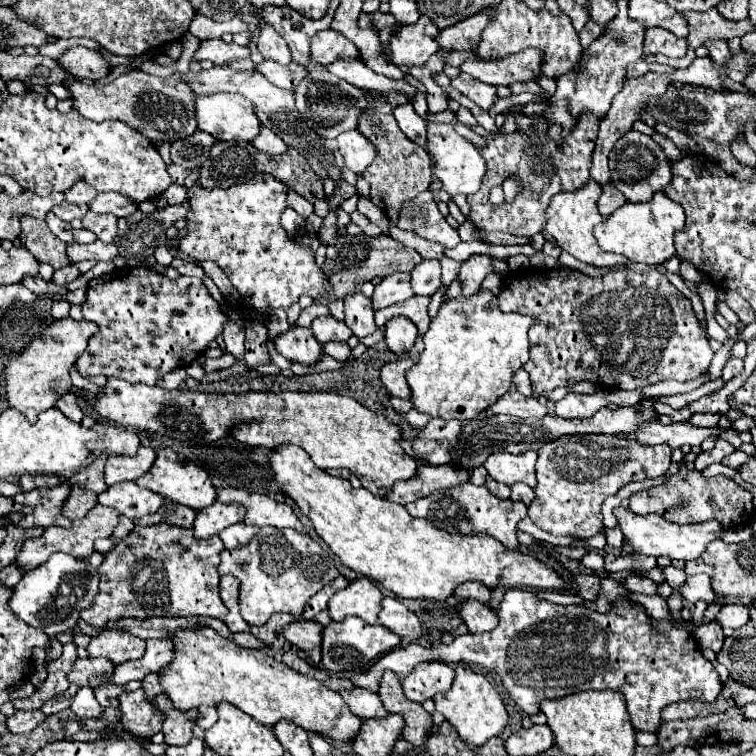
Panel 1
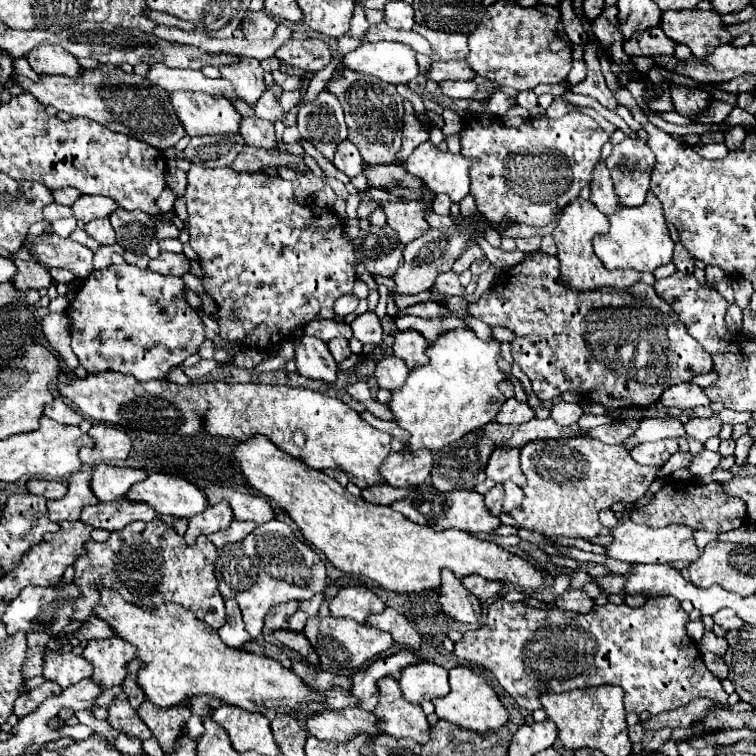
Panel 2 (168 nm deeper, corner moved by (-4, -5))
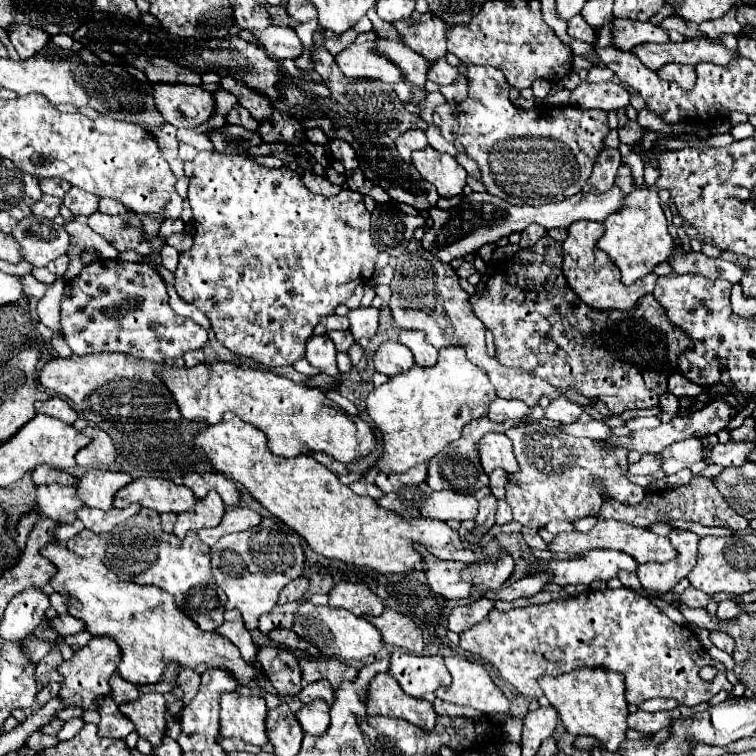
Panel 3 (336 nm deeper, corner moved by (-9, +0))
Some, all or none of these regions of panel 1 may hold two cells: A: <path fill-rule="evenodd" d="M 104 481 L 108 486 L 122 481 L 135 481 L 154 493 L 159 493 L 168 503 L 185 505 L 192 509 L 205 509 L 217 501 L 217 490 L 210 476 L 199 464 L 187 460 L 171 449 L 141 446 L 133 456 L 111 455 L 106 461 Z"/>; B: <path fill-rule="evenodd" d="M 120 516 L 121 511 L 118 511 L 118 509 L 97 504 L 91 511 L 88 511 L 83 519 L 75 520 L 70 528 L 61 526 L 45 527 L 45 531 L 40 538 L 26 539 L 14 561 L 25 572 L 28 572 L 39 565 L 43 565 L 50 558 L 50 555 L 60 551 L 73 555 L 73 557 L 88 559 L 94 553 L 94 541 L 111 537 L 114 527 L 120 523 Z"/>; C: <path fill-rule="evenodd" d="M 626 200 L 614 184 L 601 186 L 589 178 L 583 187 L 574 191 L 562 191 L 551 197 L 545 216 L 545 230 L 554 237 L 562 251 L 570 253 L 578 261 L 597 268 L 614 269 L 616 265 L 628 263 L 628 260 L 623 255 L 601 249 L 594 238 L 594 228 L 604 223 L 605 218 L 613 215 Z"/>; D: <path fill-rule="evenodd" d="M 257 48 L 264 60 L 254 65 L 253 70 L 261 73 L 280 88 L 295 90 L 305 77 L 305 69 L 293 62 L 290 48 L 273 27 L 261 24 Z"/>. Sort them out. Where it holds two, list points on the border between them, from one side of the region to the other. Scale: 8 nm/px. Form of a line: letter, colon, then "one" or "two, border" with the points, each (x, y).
A: two, border (157, 449), (153, 463), (136, 481)
B: one
C: two, border (602, 186), (597, 201), (597, 208), (604, 218)
D: two, border (264, 60), (271, 59), (284, 66), (287, 66), (292, 61)

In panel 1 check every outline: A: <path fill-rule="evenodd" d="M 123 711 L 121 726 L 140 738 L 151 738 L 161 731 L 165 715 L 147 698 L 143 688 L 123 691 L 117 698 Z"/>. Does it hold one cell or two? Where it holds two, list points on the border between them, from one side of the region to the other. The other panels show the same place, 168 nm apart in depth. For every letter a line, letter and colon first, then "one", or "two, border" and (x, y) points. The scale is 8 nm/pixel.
A: one

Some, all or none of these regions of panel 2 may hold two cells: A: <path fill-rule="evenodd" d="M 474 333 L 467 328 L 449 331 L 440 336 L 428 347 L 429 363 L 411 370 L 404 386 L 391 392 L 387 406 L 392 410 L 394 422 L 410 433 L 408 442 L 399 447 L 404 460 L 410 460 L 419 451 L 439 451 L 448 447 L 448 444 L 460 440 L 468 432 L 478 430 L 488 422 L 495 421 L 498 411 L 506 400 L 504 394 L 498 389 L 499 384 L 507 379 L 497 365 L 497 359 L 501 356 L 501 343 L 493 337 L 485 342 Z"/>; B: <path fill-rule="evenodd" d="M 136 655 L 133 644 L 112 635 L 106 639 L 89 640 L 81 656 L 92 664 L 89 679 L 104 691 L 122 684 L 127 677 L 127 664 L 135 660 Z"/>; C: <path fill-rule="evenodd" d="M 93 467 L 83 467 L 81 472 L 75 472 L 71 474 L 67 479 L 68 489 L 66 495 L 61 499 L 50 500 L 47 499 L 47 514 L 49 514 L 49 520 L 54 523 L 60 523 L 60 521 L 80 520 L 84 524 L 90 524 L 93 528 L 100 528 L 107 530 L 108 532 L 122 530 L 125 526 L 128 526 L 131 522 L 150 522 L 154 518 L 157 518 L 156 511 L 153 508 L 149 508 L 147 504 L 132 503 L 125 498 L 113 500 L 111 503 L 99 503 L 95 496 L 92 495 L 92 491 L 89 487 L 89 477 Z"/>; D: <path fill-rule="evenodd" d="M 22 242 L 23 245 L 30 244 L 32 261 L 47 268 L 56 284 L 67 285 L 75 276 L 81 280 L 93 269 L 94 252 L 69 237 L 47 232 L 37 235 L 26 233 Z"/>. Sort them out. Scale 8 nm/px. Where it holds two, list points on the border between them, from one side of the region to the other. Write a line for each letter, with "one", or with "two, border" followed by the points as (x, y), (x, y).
A: one
B: one
C: two, border (98, 503), (86, 505), (80, 511), (79, 519)
D: two, border (48, 269), (53, 266), (63, 267), (68, 269), (74, 276)

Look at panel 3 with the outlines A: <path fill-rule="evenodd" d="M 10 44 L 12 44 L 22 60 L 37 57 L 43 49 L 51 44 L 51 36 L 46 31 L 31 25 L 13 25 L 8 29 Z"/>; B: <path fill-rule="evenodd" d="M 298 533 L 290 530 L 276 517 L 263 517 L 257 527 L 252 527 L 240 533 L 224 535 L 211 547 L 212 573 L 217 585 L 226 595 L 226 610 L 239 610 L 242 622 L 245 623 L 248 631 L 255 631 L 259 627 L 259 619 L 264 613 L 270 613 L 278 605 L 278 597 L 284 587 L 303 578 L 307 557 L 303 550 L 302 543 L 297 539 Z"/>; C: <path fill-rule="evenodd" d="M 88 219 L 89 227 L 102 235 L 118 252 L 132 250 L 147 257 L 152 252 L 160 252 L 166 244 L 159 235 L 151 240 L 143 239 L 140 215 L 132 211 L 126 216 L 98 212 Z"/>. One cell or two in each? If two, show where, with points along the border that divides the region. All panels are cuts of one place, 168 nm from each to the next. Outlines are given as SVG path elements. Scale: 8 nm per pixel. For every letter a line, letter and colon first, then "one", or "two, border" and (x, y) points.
A: one
B: one
C: one

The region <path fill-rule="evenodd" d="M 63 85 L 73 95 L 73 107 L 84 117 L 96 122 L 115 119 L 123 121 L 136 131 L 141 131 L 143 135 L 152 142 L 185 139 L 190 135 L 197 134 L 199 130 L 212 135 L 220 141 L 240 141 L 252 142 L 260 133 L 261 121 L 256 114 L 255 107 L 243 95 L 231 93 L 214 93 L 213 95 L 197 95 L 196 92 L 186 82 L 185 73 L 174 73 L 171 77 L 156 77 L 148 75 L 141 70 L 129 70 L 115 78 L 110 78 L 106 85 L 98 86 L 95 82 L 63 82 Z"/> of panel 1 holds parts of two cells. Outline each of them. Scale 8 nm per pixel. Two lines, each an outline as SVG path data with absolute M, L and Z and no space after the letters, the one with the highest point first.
M129 70L118 77L110 78L109 82L103 86L85 81L63 82L63 85L73 95L73 107L84 117L96 122L107 121L107 119L123 121L130 127L136 128L136 131L141 131L149 141L168 141L172 144L174 140L188 138L199 131L195 112L197 93L186 82L185 73L174 73L171 77L164 79L164 77L148 75L141 70Z
M240 94L197 95L195 97L195 112L199 130L212 135L216 140L250 143L260 133L261 121L253 103Z

